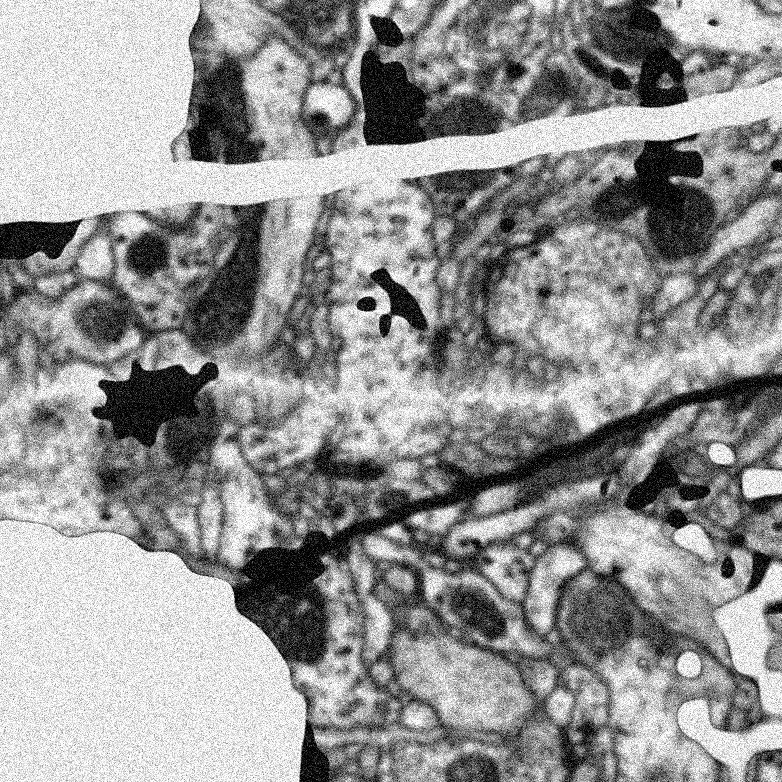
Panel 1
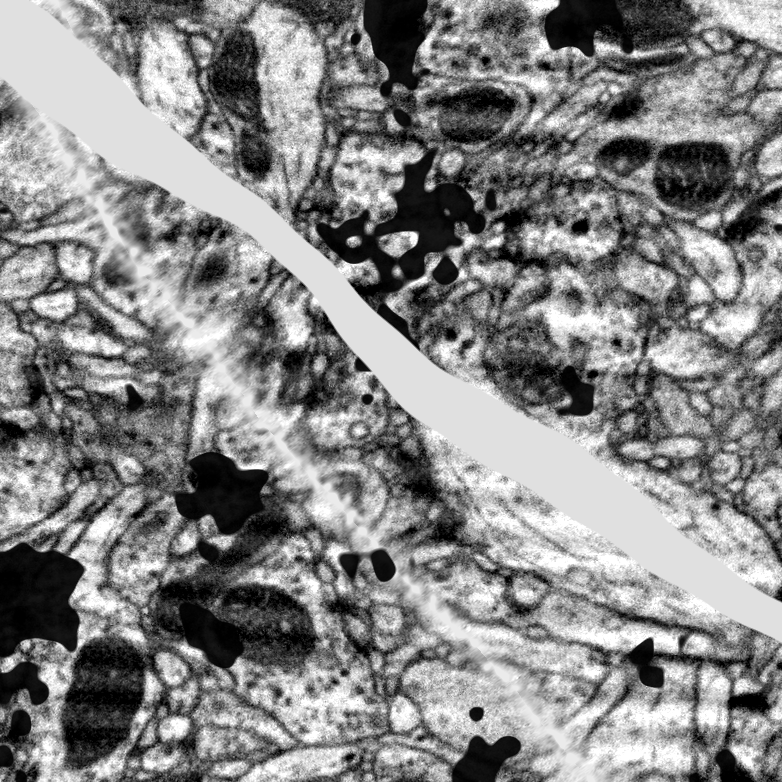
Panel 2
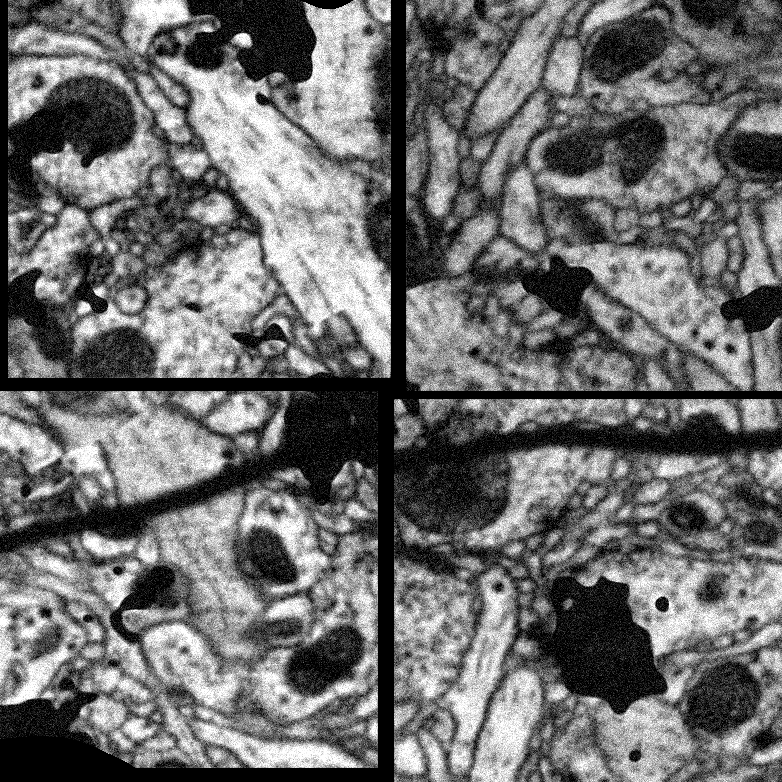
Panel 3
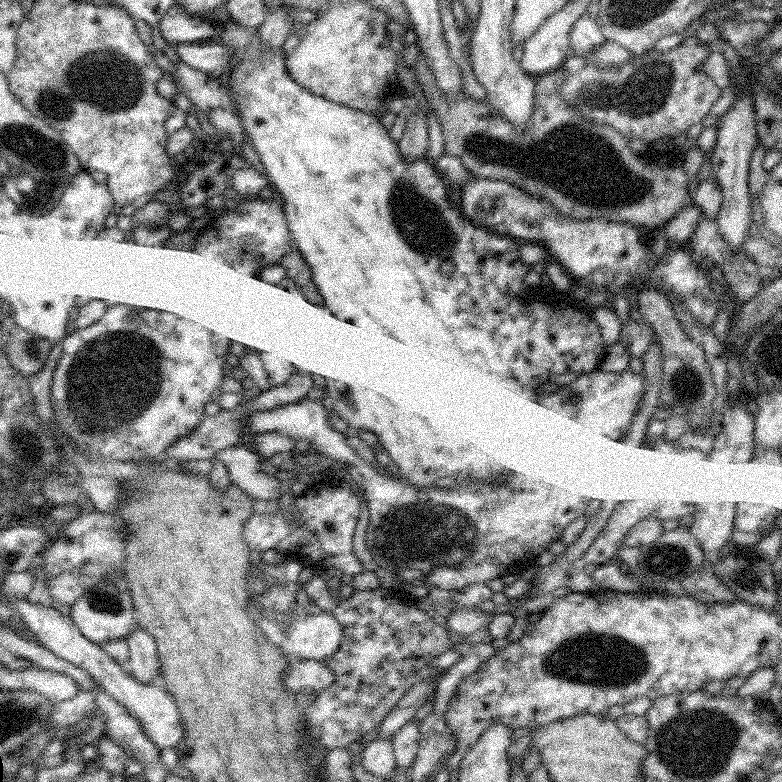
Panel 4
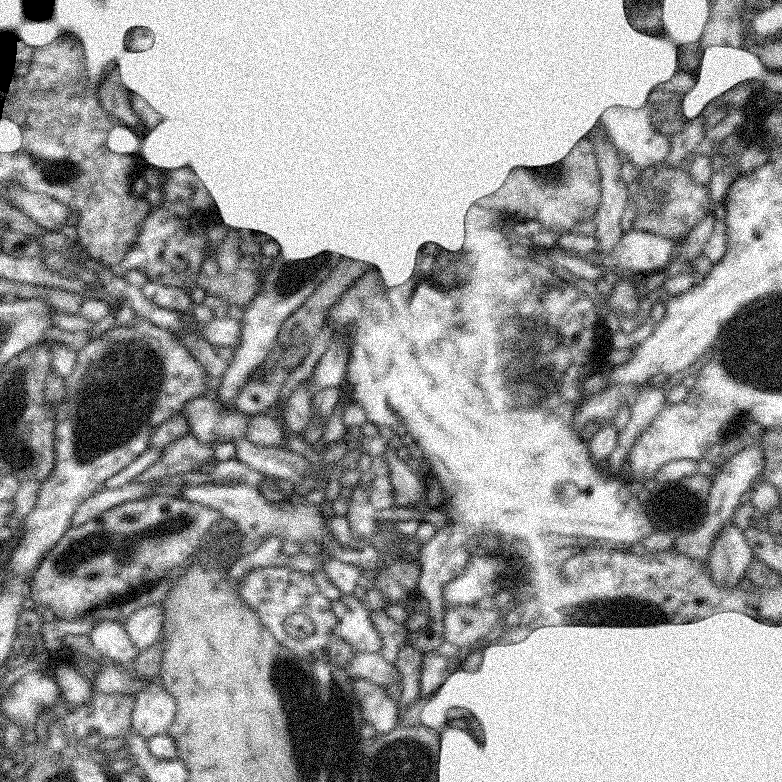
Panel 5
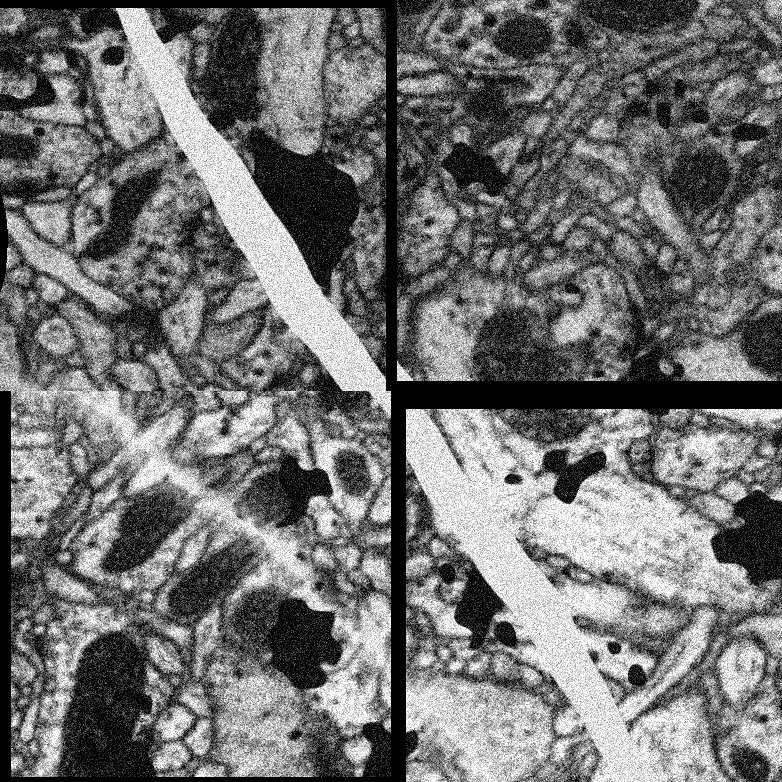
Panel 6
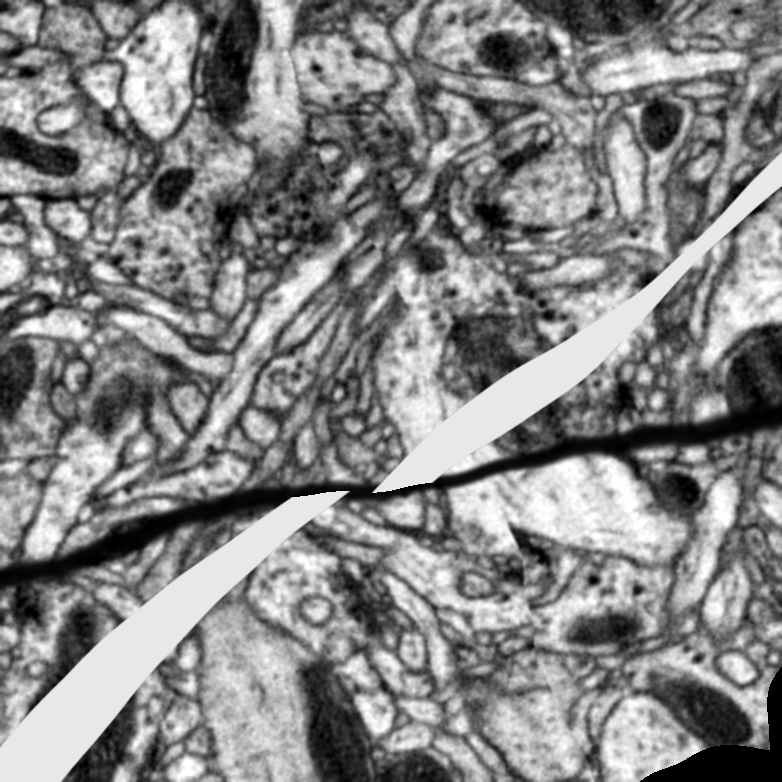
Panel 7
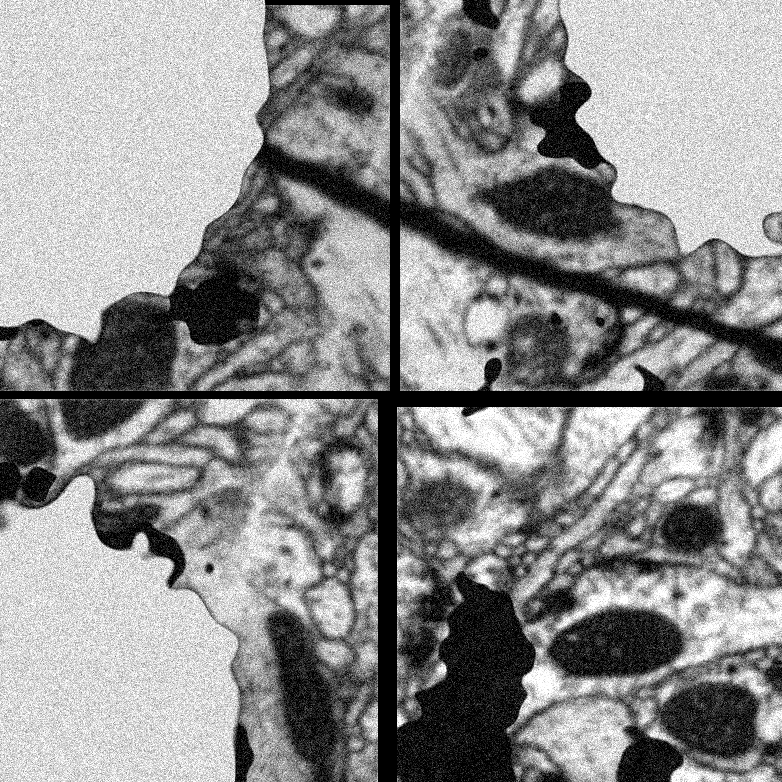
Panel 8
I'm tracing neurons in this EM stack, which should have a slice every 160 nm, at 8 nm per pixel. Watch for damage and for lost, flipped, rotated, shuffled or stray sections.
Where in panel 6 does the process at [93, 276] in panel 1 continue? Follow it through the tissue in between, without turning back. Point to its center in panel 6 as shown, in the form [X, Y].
[54, 221]

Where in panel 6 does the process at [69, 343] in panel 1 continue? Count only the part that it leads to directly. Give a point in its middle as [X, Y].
[97, 339]

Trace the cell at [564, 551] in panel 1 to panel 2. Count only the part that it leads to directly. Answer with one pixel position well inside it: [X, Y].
[526, 590]

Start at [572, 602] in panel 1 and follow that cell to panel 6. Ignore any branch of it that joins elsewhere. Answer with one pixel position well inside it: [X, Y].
[669, 772]

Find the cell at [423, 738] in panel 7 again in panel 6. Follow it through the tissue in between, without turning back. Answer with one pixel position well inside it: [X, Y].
[360, 751]

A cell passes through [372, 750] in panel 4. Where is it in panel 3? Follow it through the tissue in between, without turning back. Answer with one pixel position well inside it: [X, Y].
[403, 753]

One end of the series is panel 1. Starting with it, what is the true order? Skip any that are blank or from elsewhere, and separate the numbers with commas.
1, 2, 6, 7, 5, 8, 4, 3

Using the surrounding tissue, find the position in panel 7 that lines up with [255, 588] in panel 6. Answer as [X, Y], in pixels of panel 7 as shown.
[262, 582]

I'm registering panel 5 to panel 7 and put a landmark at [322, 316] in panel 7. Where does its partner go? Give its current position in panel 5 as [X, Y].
[317, 317]

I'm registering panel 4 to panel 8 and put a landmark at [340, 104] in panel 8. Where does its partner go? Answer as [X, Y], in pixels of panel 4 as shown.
[363, 39]

